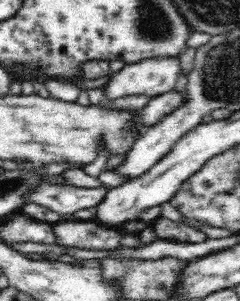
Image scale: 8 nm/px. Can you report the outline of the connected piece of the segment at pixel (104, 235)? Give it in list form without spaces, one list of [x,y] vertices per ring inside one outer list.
[[[65,219],[56,223],[53,227],[56,234],[56,242],[63,247],[75,247],[94,253],[110,252],[121,246],[121,239],[127,233],[121,227],[107,227],[95,221],[79,221]]]

